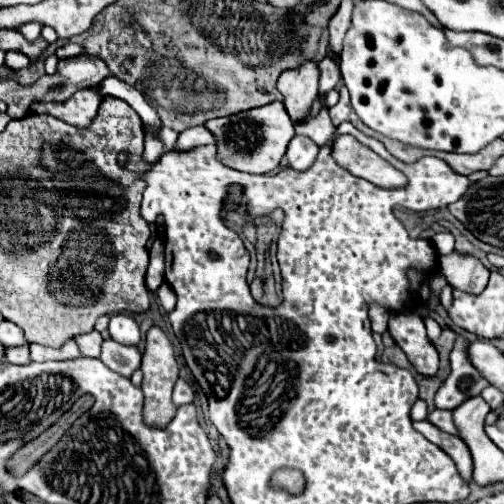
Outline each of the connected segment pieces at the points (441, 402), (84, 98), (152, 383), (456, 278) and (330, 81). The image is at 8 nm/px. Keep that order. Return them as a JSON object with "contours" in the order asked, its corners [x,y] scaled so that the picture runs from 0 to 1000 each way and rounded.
{"contours":[[[[907,667],[903,690],[895,698],[895,742],[863,782],[863,810],[903,813],[927,790],[950,786],[966,766],[966,754],[935,726],[927,710],[927,683],[931,679],[919,667]]],[[[185,175],[157,179],[133,202],[69,202],[62,210],[62,218],[69,226],[113,230],[117,238],[129,238],[145,250],[165,254],[185,238],[185,230],[192,226],[192,214],[200,206],[200,194],[185,183],[188,183]]],[[[304,647],[292,659],[280,734],[284,734],[280,774],[288,784],[286,837],[296,845],[304,845],[304,849],[327,849],[327,841],[335,841],[351,813],[351,806],[341,798],[341,776],[343,762],[347,762],[347,754],[355,746],[355,730],[351,730],[351,718],[347,718],[347,706],[343,706],[343,687],[339,687],[335,671],[312,647]]],[[[895,500],[867,512],[867,536],[887,552],[887,560],[931,583],[954,583],[970,560],[970,536],[938,508],[919,508]]],[[[649,111],[633,123],[633,190],[641,194],[653,179],[661,179],[669,171],[669,163],[677,159],[677,143],[673,143],[673,127],[661,111]]]]}

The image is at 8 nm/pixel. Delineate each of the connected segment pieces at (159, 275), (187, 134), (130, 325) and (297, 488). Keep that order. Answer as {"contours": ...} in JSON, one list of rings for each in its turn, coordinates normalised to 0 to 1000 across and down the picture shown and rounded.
{"contours":[[[[312,472],[296,496],[296,532],[292,532],[292,552],[288,552],[288,563],[292,563],[292,575],[300,583],[308,583],[315,575],[315,567],[327,560],[327,510],[325,510],[325,482],[319,472]]],[[[387,250],[387,254],[371,254],[367,262],[355,266],[347,294],[351,298],[379,298],[379,294],[391,294],[403,286],[427,286],[427,270],[407,250]]],[[[224,623],[216,639],[216,663],[224,675],[240,683],[272,683],[276,679],[276,647],[256,623]]],[[[558,929],[542,940],[538,948],[538,964],[550,972],[565,972],[573,980],[597,980],[605,968],[605,948],[597,937],[577,933],[577,929]]]]}

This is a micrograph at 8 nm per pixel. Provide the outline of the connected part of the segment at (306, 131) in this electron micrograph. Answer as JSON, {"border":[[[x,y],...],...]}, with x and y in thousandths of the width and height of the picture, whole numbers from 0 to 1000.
{"border":[[[645,214],[633,222],[633,230],[613,230],[597,250],[585,246],[585,262],[593,270],[617,274],[629,290],[641,290],[653,278],[653,270],[661,266],[661,258],[665,258],[665,250]]]}

